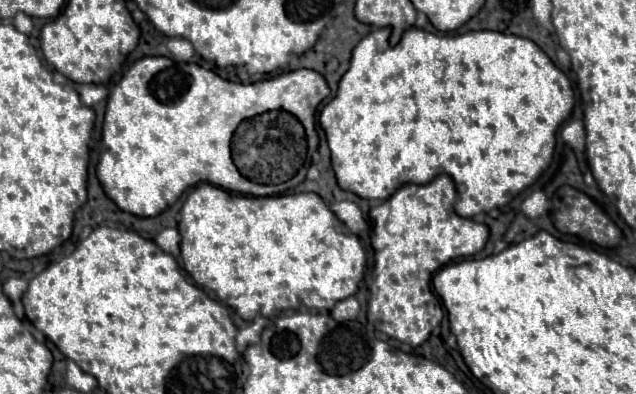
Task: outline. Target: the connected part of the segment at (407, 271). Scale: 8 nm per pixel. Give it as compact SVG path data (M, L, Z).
M440 174L424 186L402 186L396 194L370 210L370 220L374 224L374 286L370 287L368 322L386 336L410 346L426 342L430 332L444 318L442 306L430 290L434 272L454 258L478 254L490 236L486 224L478 224L454 212L456 200L458 192L454 180L448 174Z

